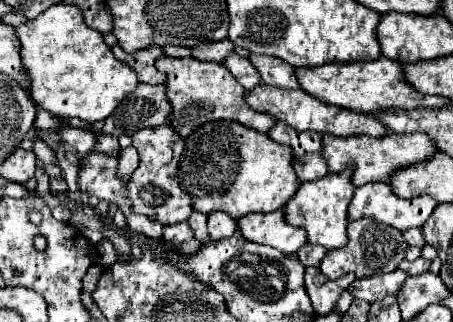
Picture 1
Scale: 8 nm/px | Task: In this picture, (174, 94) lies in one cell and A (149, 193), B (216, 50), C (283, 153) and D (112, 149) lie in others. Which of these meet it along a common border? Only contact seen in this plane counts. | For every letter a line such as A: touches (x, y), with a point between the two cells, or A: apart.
A: touches (176, 131)
B: touches (206, 61)
C: touches (227, 120)
D: apart

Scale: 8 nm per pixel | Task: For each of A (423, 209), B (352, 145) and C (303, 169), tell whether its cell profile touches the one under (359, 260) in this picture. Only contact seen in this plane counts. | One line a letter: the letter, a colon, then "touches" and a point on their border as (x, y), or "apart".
A: touches (378, 222)
B: apart
C: apart

